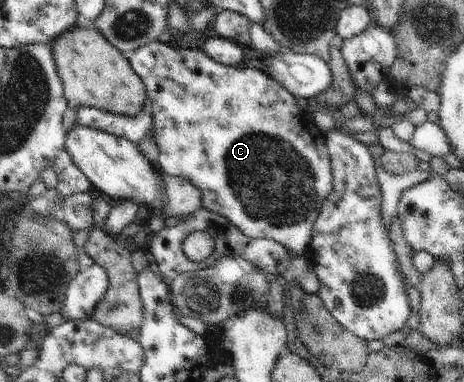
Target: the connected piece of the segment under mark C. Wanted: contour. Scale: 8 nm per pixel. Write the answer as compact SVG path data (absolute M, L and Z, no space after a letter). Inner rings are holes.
M160 40L152 41L134 52L125 53L133 71L141 78L147 91L146 105L150 108L152 117L151 138L159 148L157 167L163 175L177 176L188 179L189 183L200 189L202 193L202 207L209 211L221 214L229 219L235 227L241 230L243 235L251 238L267 238L277 241L290 253L290 256L303 256L310 246L314 225L320 214L323 202L334 188L332 165L329 150L326 144L326 134L321 132L315 125L313 114L308 110L300 110L296 97L291 95L282 85L278 84L271 76L263 70L255 68L234 68L224 66L211 59L211 56L200 49L175 49Z

